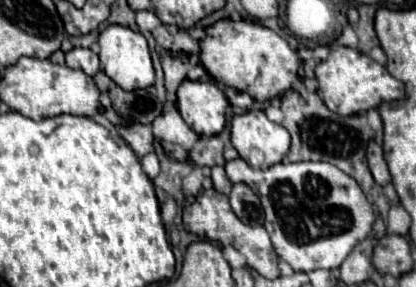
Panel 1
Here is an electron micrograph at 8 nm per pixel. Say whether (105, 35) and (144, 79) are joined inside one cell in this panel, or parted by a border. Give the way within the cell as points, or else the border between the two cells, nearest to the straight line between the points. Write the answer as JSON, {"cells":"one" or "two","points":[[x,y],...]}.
{"cells":"one","points":[[128,66]]}

